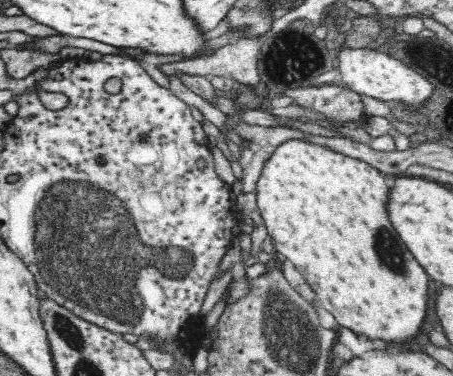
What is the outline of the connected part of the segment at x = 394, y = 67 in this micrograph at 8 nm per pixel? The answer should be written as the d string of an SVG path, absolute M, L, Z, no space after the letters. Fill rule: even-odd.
M343 48L336 58L336 67L340 70L340 83L357 94L365 94L385 103L401 102L413 107L424 107L434 93L434 88L421 74L410 66L395 60L387 54L373 50L349 50Z

